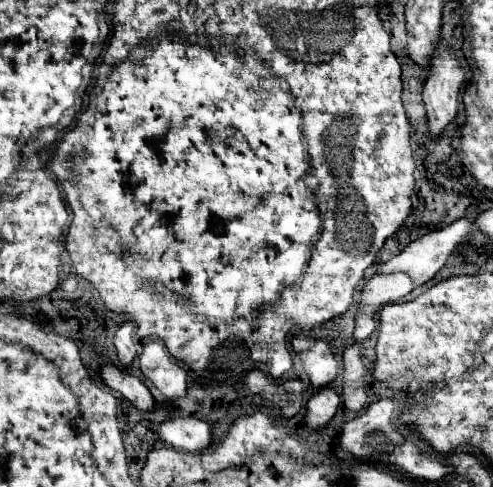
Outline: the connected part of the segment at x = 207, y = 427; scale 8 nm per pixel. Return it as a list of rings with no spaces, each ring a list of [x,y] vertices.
[[[178,417],[160,425],[158,435],[182,451],[202,451],[212,443],[212,425],[194,417]]]

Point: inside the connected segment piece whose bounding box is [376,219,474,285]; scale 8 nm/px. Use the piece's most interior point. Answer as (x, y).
(421, 260)

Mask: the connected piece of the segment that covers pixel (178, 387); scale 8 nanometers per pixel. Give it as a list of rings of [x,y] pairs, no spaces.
[[[162,341],[144,343],[140,355],[140,371],[152,381],[152,385],[162,391],[168,399],[184,397],[188,389],[188,373],[180,361],[176,361]]]

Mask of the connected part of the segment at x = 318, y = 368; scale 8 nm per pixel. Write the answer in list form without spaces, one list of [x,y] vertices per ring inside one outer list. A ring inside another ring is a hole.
[[[296,337],[292,339],[292,349],[304,365],[304,373],[310,381],[310,387],[322,389],[338,375],[338,361],[334,359],[330,345],[326,341]]]

